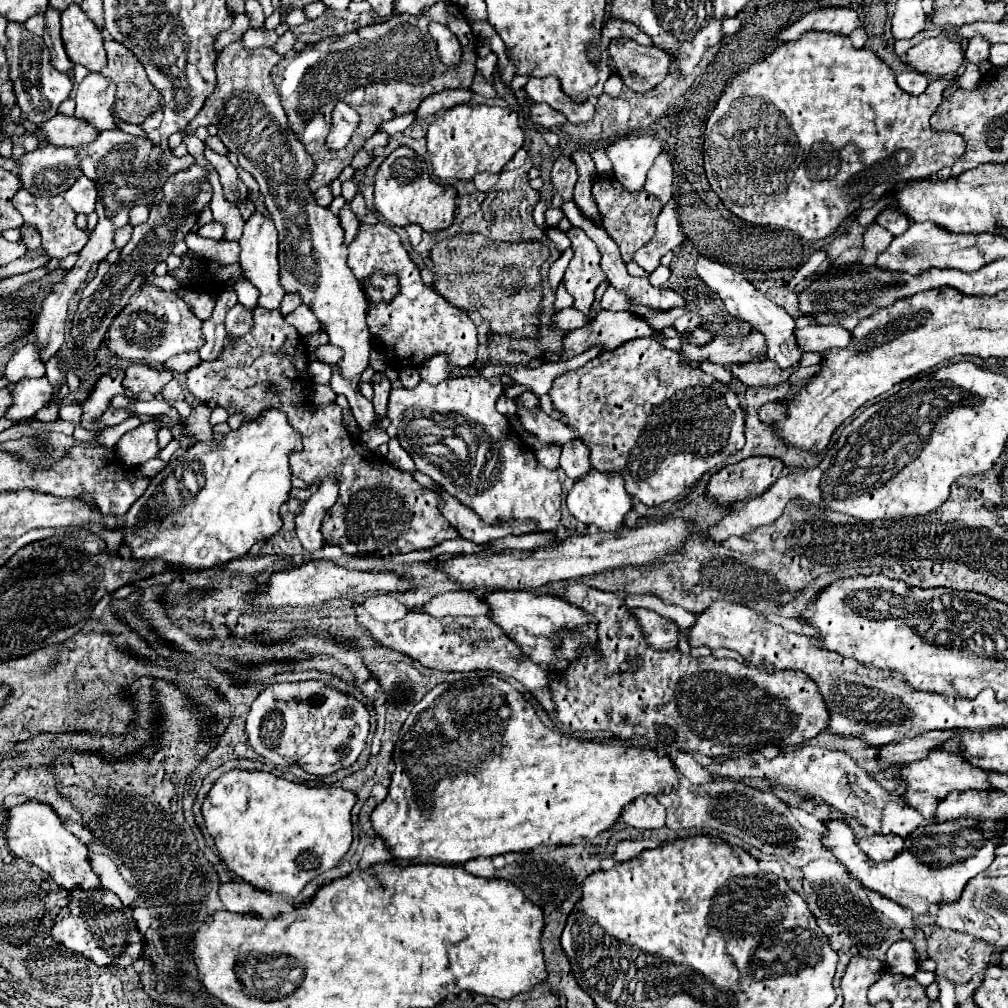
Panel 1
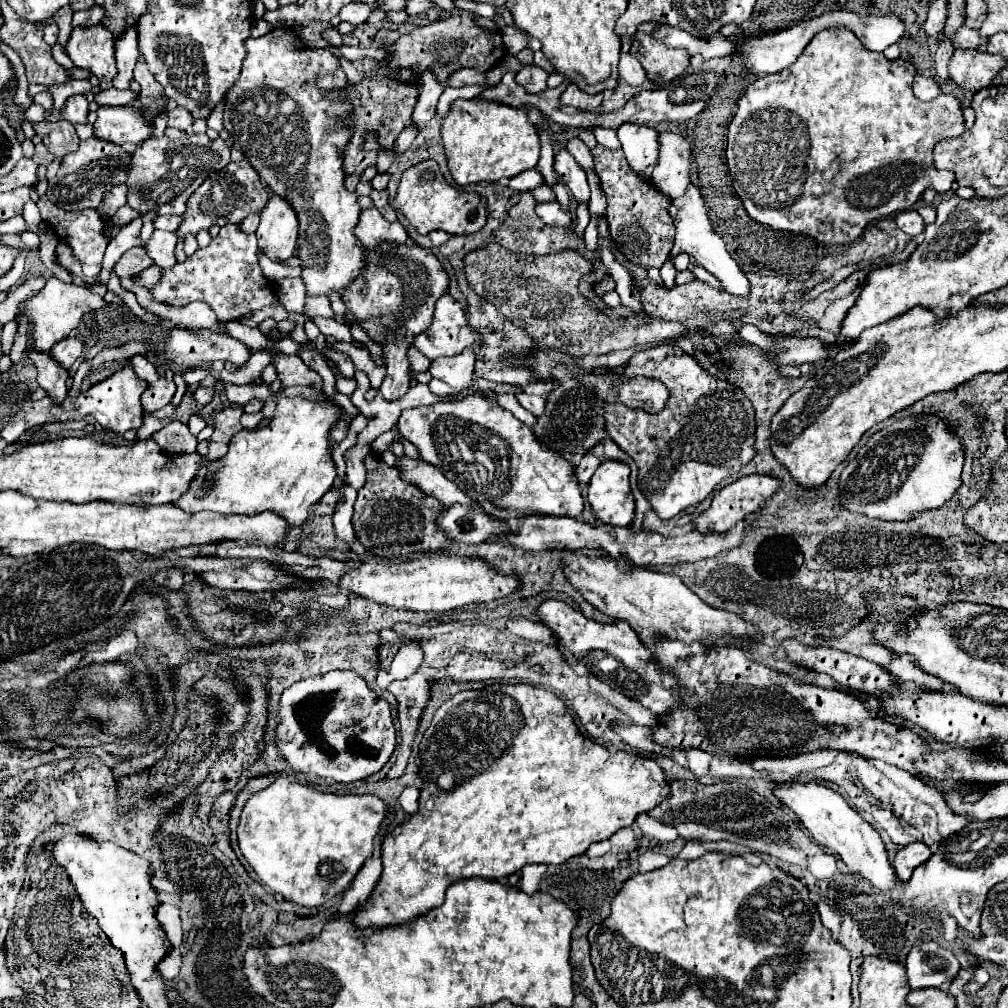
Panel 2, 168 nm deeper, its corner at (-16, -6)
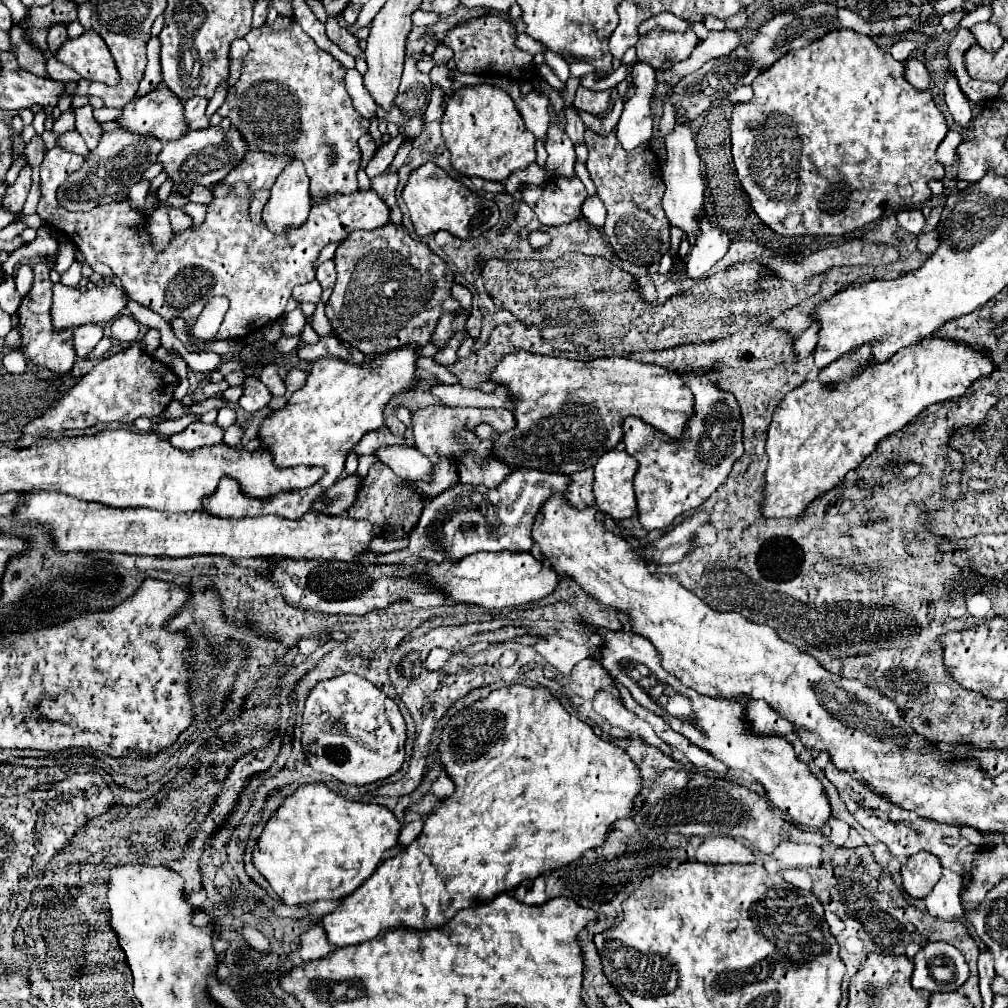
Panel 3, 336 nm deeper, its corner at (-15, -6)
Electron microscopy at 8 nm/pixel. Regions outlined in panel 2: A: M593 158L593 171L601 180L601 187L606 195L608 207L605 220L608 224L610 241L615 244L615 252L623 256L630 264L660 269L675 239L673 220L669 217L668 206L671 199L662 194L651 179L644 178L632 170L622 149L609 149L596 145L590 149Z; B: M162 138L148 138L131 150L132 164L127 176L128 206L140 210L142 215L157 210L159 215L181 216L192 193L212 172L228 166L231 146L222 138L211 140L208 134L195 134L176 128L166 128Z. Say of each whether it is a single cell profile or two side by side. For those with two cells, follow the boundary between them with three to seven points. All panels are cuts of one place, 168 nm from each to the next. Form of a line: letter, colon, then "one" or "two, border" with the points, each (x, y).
A: one
B: one

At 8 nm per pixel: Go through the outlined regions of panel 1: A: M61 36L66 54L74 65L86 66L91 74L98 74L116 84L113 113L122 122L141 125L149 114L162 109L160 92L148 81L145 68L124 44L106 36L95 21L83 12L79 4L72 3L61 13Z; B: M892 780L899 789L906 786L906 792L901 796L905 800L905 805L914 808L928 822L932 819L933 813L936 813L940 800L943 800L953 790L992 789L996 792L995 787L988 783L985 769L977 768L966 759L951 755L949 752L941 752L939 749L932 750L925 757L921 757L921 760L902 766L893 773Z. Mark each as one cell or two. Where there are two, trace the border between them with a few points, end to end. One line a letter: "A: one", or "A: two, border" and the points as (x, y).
A: two, border (106, 36), (103, 41), (106, 62), (105, 66), (98, 73)
B: one

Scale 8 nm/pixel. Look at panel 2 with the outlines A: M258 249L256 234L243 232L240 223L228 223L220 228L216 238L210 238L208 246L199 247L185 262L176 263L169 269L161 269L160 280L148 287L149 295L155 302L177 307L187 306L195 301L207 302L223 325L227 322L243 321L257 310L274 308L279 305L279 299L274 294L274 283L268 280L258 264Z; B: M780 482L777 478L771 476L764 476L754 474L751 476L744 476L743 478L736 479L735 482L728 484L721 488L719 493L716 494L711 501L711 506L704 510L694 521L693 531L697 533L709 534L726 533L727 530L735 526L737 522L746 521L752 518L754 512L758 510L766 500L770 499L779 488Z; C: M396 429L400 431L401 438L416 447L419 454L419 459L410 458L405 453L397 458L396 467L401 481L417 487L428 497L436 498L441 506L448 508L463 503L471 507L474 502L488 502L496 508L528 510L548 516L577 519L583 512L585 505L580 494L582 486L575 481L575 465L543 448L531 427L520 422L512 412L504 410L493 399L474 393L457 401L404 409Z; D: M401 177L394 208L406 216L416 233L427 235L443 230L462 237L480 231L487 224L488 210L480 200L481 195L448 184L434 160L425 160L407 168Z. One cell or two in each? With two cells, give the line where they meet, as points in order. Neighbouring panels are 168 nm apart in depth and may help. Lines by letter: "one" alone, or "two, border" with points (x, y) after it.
A: one
B: one
C: two, border (419, 459), (436, 465), (467, 495), (472, 504)
D: one

